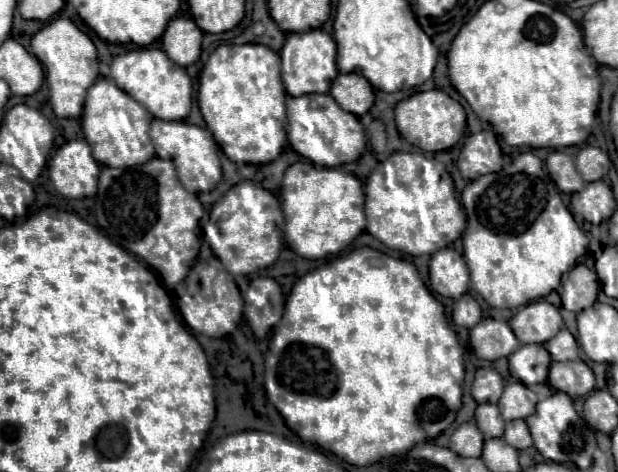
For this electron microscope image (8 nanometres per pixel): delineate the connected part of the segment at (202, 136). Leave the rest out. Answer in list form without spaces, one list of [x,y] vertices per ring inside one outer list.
[[[153,120],[149,136],[155,144],[155,152],[163,160],[173,160],[177,168],[177,176],[181,184],[189,192],[209,192],[221,180],[221,162],[219,162],[219,146],[215,144],[211,132],[201,126],[185,124],[185,122],[167,122]]]

